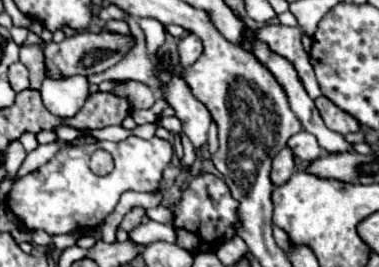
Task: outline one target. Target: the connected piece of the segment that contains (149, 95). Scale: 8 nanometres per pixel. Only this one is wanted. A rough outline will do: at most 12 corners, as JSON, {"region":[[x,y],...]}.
{"region":[[126,80],[122,84],[102,82],[100,90],[132,96],[132,110],[152,108],[154,90]]}

